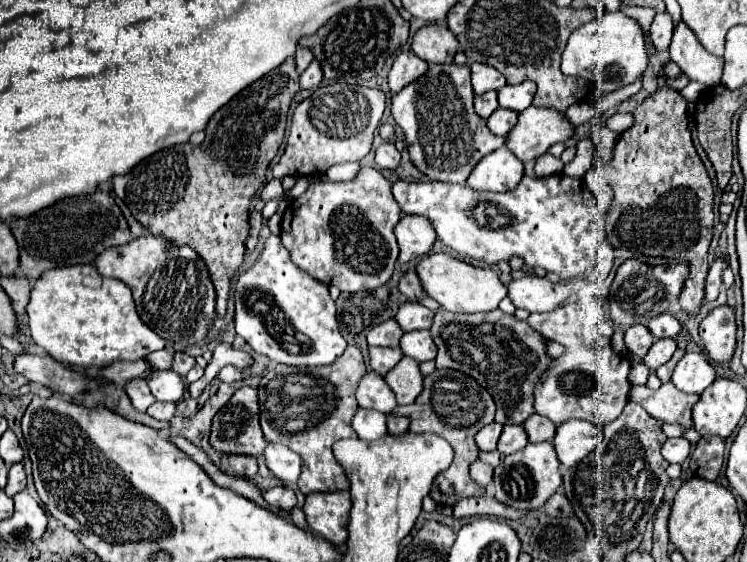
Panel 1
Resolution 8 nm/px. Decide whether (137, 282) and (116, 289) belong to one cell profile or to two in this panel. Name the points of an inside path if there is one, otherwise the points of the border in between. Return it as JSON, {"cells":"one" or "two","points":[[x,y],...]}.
{"cells":"two","points":[[94,264],[100,276],[117,278],[126,283],[126,286],[131,290],[138,316],[156,334]]}

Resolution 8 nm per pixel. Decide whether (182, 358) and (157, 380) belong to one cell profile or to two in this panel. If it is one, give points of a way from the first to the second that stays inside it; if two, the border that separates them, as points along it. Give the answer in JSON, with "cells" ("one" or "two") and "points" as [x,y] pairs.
{"cells":"two","points":[[171,369],[173,372],[175,372],[175,374],[178,374],[179,376],[184,378]]}

